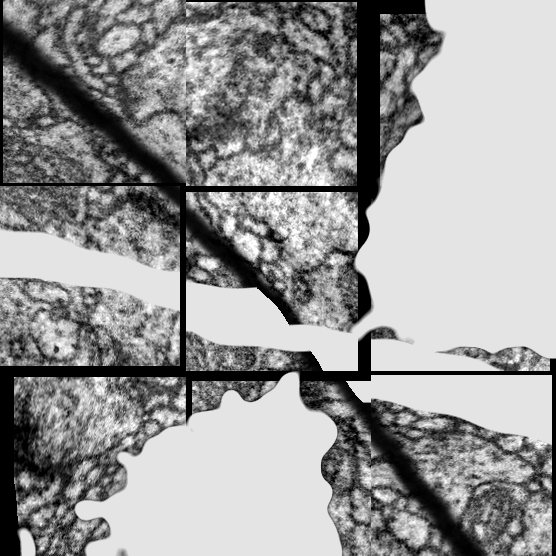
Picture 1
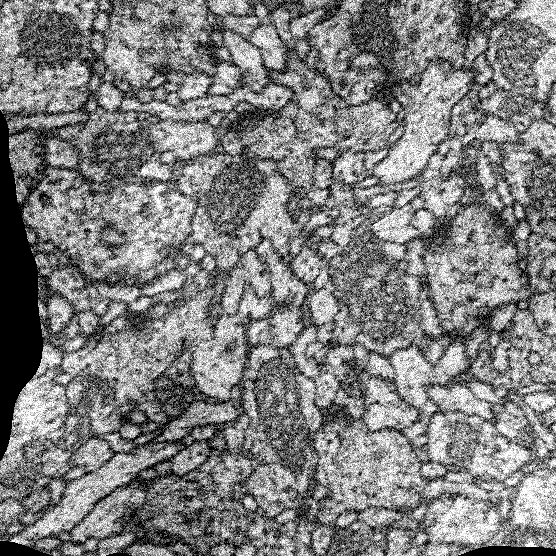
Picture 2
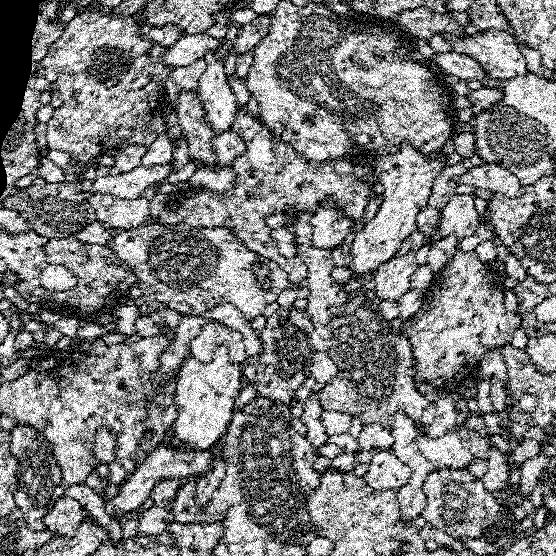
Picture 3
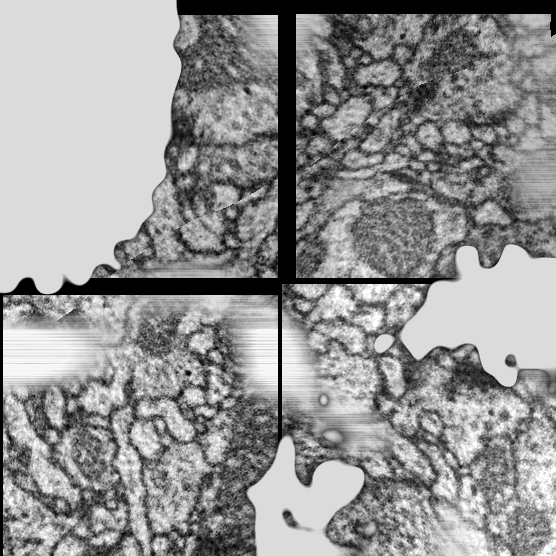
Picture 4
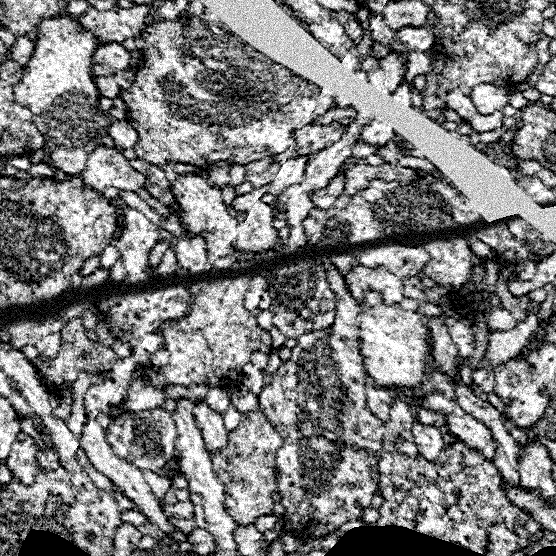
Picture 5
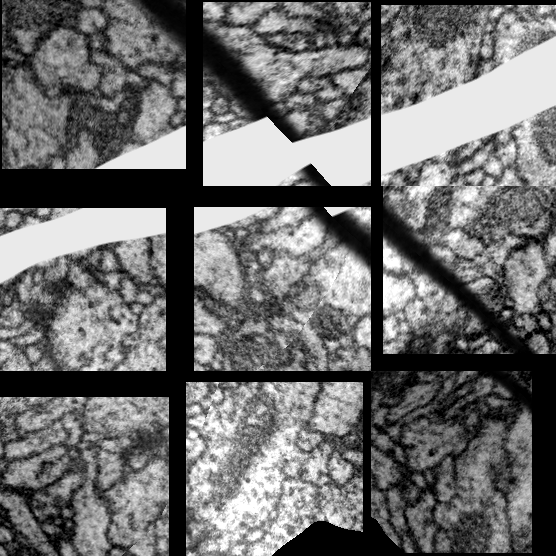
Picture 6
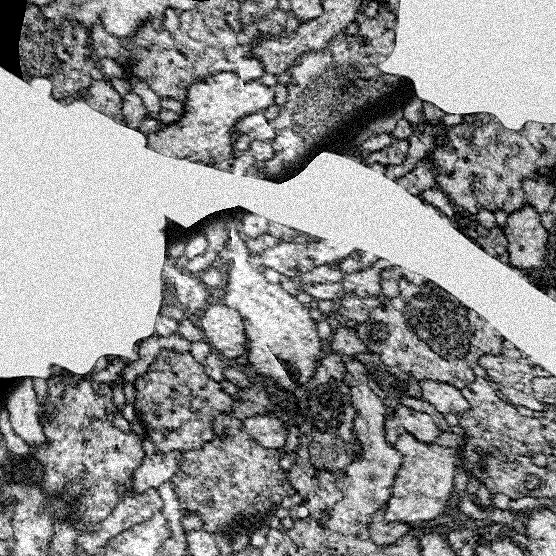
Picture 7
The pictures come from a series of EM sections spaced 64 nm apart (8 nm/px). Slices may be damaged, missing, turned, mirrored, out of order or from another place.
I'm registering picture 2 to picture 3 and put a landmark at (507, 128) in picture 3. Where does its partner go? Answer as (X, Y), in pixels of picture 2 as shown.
(514, 43)

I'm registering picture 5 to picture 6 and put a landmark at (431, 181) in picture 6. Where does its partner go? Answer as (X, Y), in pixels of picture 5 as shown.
(493, 99)

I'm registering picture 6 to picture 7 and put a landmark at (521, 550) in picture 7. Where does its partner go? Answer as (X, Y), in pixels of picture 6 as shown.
(394, 456)

